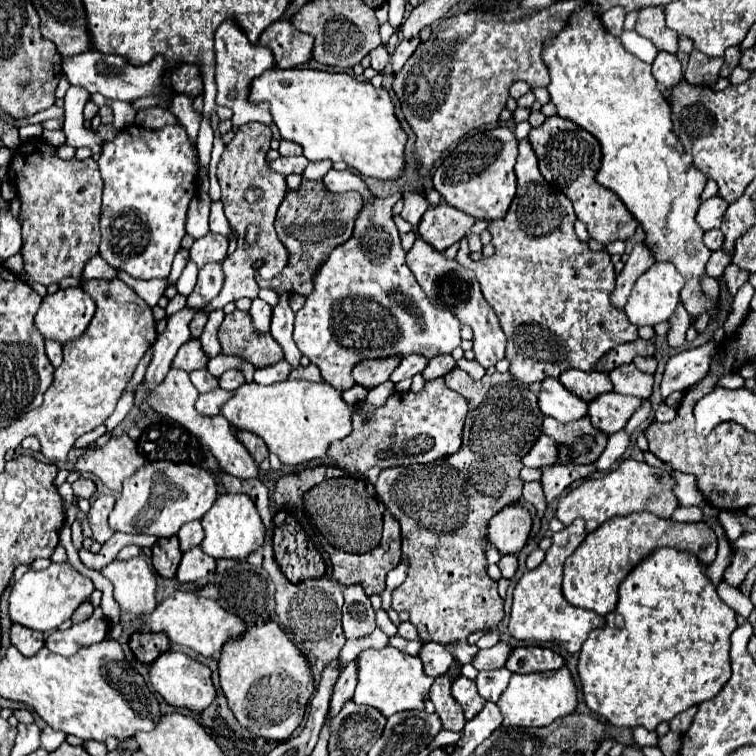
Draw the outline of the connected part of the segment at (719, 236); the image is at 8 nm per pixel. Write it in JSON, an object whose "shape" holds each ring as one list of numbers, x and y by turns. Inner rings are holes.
{"shape":[[719,229,707,231,707,233,705,233,705,245,707,245,711,251,721,249,721,245,723,245,723,233,721,233]]}

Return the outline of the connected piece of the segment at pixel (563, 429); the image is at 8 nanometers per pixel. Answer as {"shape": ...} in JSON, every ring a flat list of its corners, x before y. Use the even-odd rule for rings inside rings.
{"shape":[[553,417,543,419,543,433,555,439,559,447,559,463,593,463,607,445,607,435,597,431,591,419,575,419,573,423,557,423]]}

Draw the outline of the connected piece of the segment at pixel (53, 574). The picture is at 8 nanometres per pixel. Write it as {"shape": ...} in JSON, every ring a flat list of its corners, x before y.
{"shape":[[51,563,45,571,27,571,11,589,9,615,13,623,37,631,55,631,95,591,91,579,79,575,69,563]]}

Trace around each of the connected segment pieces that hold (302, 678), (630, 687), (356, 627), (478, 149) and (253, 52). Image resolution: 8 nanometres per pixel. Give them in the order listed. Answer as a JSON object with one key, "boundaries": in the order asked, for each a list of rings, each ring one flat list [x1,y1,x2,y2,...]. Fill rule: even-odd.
{"boundaries":[[[275,621,251,627,245,635,227,643,219,659,219,675,221,689,237,721,251,733,273,741,289,739,301,725,315,687,307,657]],[[661,547,651,551,651,555,647,555,641,563,637,563,637,567,625,577,625,581,619,587,619,603,617,607,605,617,605,625,595,629,593,633,589,633,589,639,583,643,581,647,581,655,579,655,579,677,581,677,581,685,583,685,583,697,585,703,591,711,595,711,597,715,603,715,607,721,611,721,617,727,637,727,643,725,649,731,655,731,655,727,661,721,669,721,673,719,677,713,689,709,691,705,699,705,711,697,715,697,721,687,729,681,731,675,731,661,729,661,729,649,731,649,731,633,737,627,735,621,735,611,721,601,721,597,715,591,715,585,711,583,711,579,707,577,707,565,703,565,695,555,689,555,687,551,677,551,671,547]],[[361,585,345,587,343,605,343,631,347,639,369,635,375,629,375,609]],[[507,125,479,131,469,139,461,141,449,157,437,167,433,175,433,185,441,193,441,197,455,209,485,221,495,221,505,217,515,191,515,171,513,165,517,161,517,137,509,131]],[[225,19,217,33,215,33,215,61,217,61,217,69,215,69,215,81,217,81,217,105,221,107,229,107,233,111,233,125,241,127,245,123,251,121,259,121,265,125,271,125,271,115,269,115,269,105,261,103,249,103,247,101,247,93,249,93,249,85,251,81,261,75,263,71,271,69,275,65,273,55,267,47,261,45,251,45,245,31,241,31,241,27,233,21,233,19]]]}

